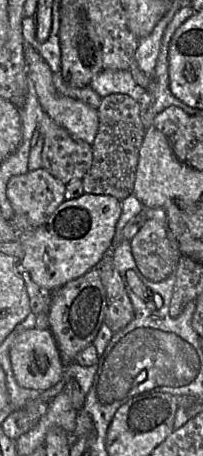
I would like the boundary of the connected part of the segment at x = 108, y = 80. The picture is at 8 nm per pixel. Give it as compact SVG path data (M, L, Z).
M104 70L89 84L102 98L110 94L126 94L139 102L147 89L137 84L130 70Z

